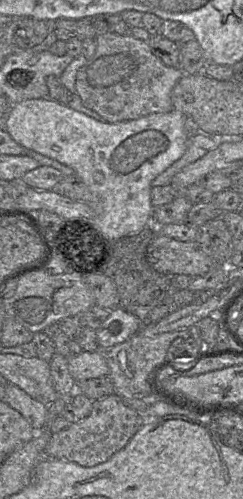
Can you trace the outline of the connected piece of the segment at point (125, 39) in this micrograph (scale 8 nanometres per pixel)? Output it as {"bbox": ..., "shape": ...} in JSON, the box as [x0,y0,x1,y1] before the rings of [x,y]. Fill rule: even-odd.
{"bbox":[75,33,184,122],"shape":[[[103,33],[95,40],[95,54],[78,70],[75,89],[82,104],[104,120],[100,122],[135,120],[173,109],[172,90],[184,74],[179,67],[165,65],[152,52],[148,41],[137,39],[130,33]]]}

